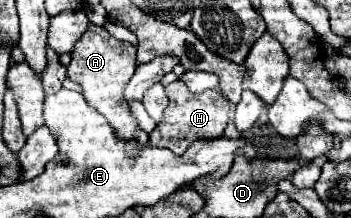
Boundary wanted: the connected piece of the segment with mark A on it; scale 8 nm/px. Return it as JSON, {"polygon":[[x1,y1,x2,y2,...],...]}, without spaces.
{"polygon":[[90,24,90,32,78,40,72,50,72,62,68,64,68,78,82,86,82,94,90,106,94,106,102,116,106,116,108,124,114,128,120,140,136,140,138,144,148,144,148,134,138,128,136,120,130,114,130,108,122,100,124,86,130,82,136,70,136,48,128,42,116,40,102,26]]}

